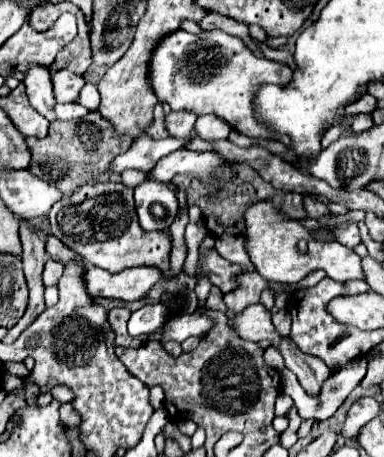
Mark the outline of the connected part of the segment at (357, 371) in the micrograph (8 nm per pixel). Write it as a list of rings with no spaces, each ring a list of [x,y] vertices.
[[[367,358],[351,360],[347,366],[325,380],[321,396],[309,396],[305,388],[301,388],[297,376],[287,368],[281,372],[281,384],[283,392],[293,398],[299,416],[303,420],[321,422],[331,418],[339,410],[339,406],[347,400],[351,390],[363,380],[365,372],[367,372]]]

